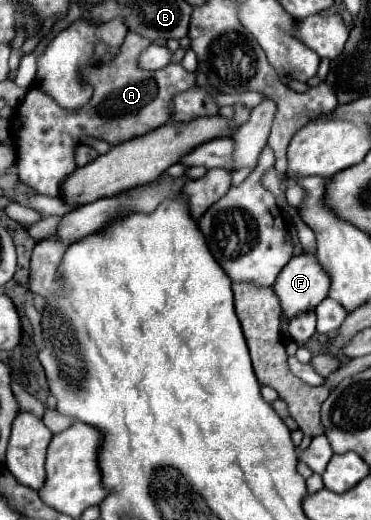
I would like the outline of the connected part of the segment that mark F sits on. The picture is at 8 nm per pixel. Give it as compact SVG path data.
M303 251L301 255L291 257L273 285L281 301L283 317L293 319L305 309L315 309L327 297L329 283L331 279L317 261L315 253Z

